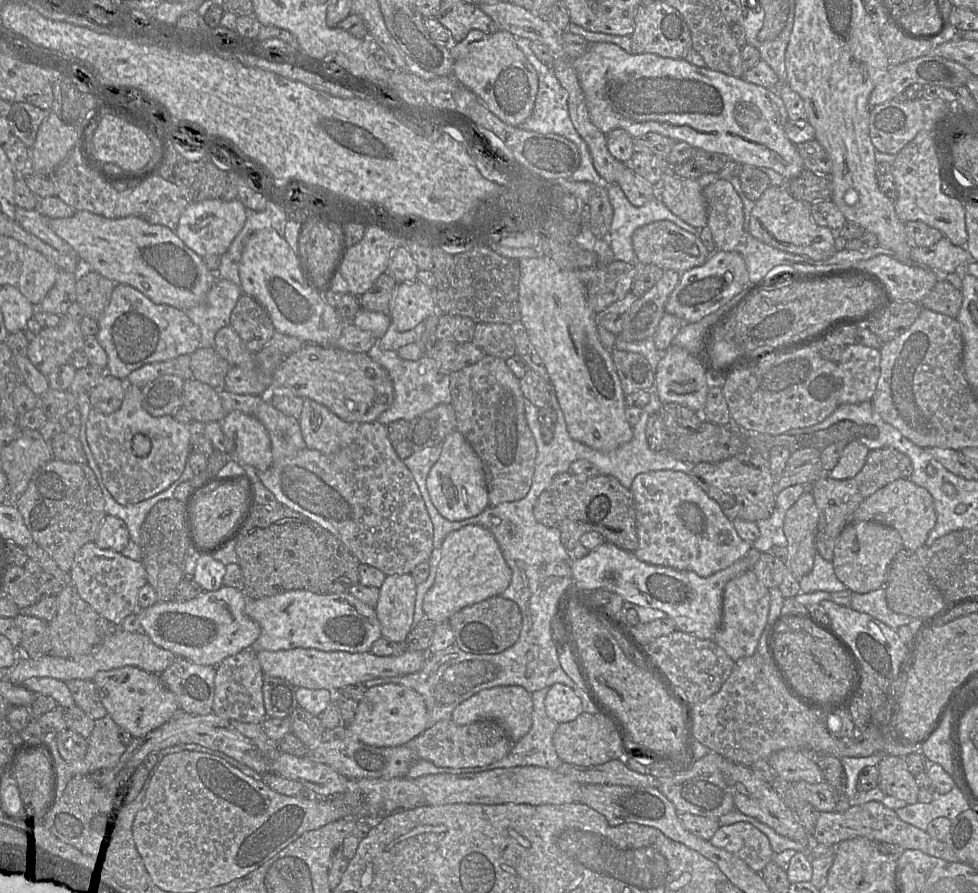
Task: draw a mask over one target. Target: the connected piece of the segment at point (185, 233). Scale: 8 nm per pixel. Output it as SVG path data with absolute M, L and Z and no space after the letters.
M221 198L191 202L181 213L176 235L183 243L201 257L223 255L243 228L246 207L238 199L224 201Z

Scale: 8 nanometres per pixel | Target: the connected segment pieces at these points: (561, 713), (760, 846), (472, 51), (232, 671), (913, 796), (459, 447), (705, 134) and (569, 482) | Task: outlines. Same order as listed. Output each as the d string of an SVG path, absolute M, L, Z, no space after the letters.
M562 683L549 687L544 704L547 716L557 724L573 721L583 713L581 699Z
M748 822L720 826L709 841L714 847L733 853L758 873L774 855L767 836Z
M471 30L462 41L450 45L450 52L453 57L452 74L455 79L476 94L490 112L513 127L519 127L531 116L538 90L537 74L517 46L516 39L507 31L497 30L488 35L480 30Z
M246 649L224 659L216 667L213 713L224 719L261 724L266 719L263 679L264 673L254 650Z
M885 756L877 767L878 787L881 791L907 804L918 802L920 787L915 781L915 776L908 771L905 757Z
M457 430L444 439L440 457L430 469L426 485L433 505L449 521L477 516L489 506L482 462L470 443Z
M612 43L590 44L588 51L572 64L584 93L589 118L605 135L615 129L626 131L634 139L657 133L677 142L687 142L695 149L724 154L734 162L772 169L786 180L799 176L805 168L797 146L785 135L788 115L775 90L707 67L697 67L684 59L627 53Z
M565 472L555 475L547 490L550 492L556 510L556 527L560 531L560 540L569 552L579 538L589 531L600 533L605 541L624 550L635 551L638 546L635 503L630 489L625 488L617 478L603 474L589 478L577 478L569 472Z

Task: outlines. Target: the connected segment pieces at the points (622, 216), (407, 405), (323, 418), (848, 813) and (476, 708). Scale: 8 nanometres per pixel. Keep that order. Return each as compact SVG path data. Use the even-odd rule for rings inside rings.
M618 184L606 185L606 188L609 201L613 208L613 218L608 233L608 243L612 251L613 259L625 261L627 263L636 263L636 255L632 246L632 235L637 228L655 221L669 220L696 236L700 235L702 228L693 227L683 221L663 203L658 195L643 206L634 206Z
M378 348L368 353L372 353L374 360L387 371L393 383L393 402L377 418L381 424L387 426L396 420L411 421L439 404L451 404L450 375L441 374L433 358L423 355L417 361L409 361L401 359L397 351L383 351Z
M304 398L299 418L306 448L323 454L333 454L350 445L361 423L346 422L327 407Z
M877 801L851 806L844 812L821 812L814 831L812 841L824 845L837 845L841 841L864 837L873 842L890 843L900 849L915 849L923 853L949 862L961 862L943 840L932 838L926 831L903 822L892 809Z
M499 685L483 689L461 702L452 712L451 719L458 725L467 725L481 719L497 722L513 743L519 741L532 725L533 702L531 693L518 685Z

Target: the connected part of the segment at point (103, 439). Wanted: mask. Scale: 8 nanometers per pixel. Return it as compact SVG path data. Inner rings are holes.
M126 383L125 395L118 410L104 414L93 407L91 408L86 423L86 438L93 457L100 468L103 482L111 496L120 505L131 505L163 492L179 479L190 455L191 438L193 435L204 434L204 426L205 423L199 421L178 422L172 415L151 416L142 406L141 388ZM137 433L142 433L150 439L151 451L145 457L137 457L132 452L132 439Z

